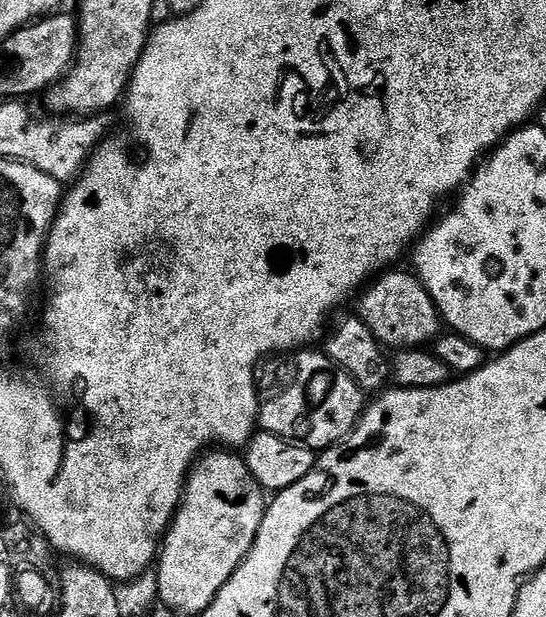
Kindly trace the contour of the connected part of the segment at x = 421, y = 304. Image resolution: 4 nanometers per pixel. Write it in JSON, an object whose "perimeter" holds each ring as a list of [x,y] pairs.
{"perimeter":[[[398,270],[383,271],[357,297],[357,315],[361,316],[368,330],[372,330],[378,343],[387,349],[422,348],[438,339],[444,328],[442,317],[439,316],[438,308],[432,302],[428,290],[418,281],[413,271],[394,271]]]}

